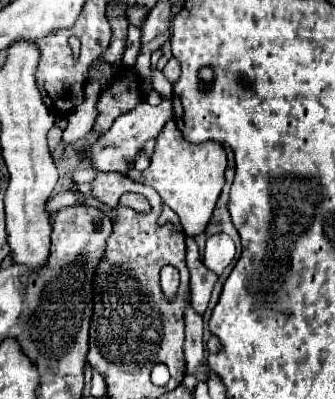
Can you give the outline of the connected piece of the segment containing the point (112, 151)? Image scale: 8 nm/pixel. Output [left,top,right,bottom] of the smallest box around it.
[78,100,172,172]

